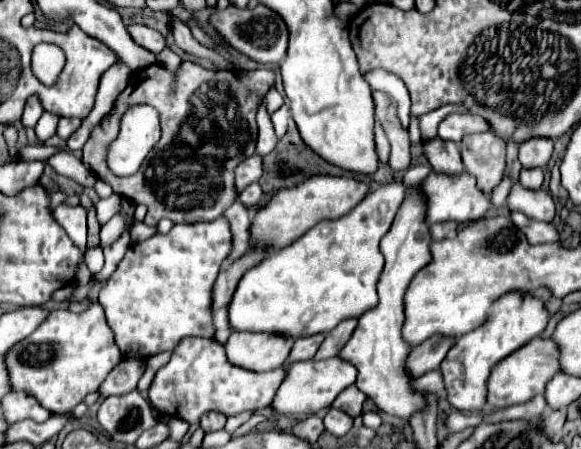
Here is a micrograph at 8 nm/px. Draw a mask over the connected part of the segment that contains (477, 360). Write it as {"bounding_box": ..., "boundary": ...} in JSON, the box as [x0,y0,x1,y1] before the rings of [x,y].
{"bounding_box":[440,294,548,412],"boundary":[[[506,294],[502,296],[494,308],[490,310],[488,320],[478,326],[476,330],[464,334],[454,344],[454,350],[444,358],[440,370],[444,374],[448,402],[460,412],[478,412],[486,404],[488,396],[488,376],[492,368],[536,338],[548,324],[548,312],[542,300],[534,298],[532,294]]]}

